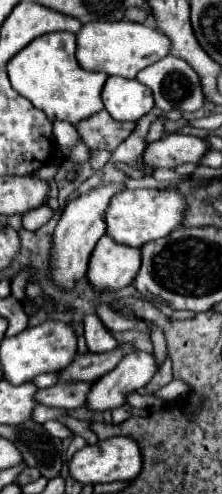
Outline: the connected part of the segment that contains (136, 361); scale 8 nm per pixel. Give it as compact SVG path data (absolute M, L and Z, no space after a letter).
M129 352L121 358L115 370L93 382L87 394L87 408L93 412L105 412L121 408L127 396L143 388L157 372L153 354Z

